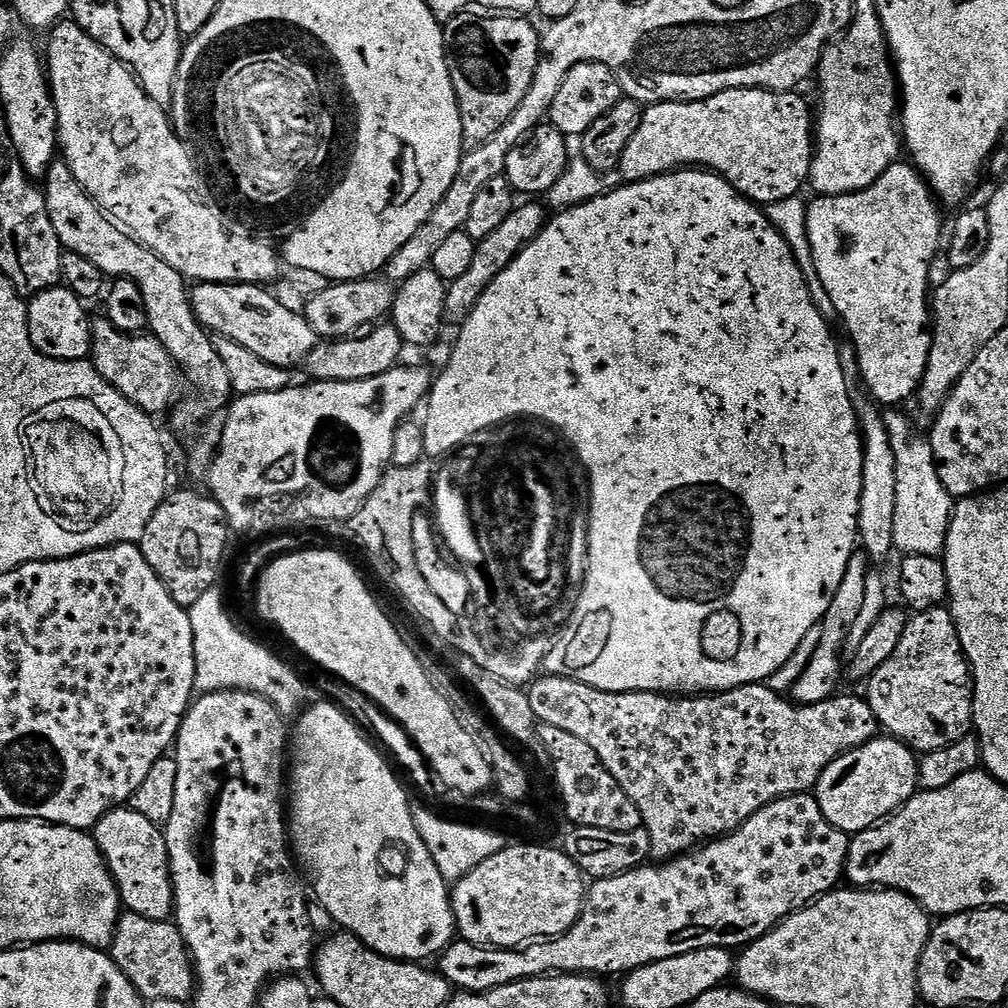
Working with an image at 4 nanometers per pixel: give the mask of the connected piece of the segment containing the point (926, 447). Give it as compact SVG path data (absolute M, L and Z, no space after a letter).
M900 410L885 411L883 418L890 434L890 442L894 446L898 474L898 506L894 506L896 548L910 556L940 556L944 551L948 527L952 521L954 498L946 490L946 486L942 486L942 478L938 478L931 443L916 433L911 418L903 416Z

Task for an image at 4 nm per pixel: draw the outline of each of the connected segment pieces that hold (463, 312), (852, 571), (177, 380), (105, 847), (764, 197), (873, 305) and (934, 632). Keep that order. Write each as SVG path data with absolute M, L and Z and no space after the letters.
M540 202L517 203L516 207L512 209L510 218L506 218L506 222L502 222L502 226L498 226L498 230L494 230L494 234L486 234L486 238L482 238L477 243L472 265L463 272L462 278L448 284L444 315L449 325L463 325L464 321L470 318L470 314L474 314L474 306L478 306L478 302L490 286L490 282L494 282L494 278L498 278L498 274L502 274L502 270L506 270L506 266L510 266L510 262L514 262L514 258L520 251L530 242L534 242L534 238L538 238L544 225L549 223L550 216L545 205L536 203Z
M857 550L852 553L850 562L846 562L846 574L842 574L842 582L838 586L838 594L830 602L830 610L826 610L822 623L819 625L820 637L814 654L802 670L798 682L790 690L790 696L797 704L817 704L823 700L829 700L837 695L842 680L842 664L840 668L840 651L852 632L852 627L862 620L862 606L866 606L866 578L870 574L870 561L867 552Z
M107 318L93 319L90 363L105 382L153 418L177 403L176 387L182 384L178 365L166 346L151 334L129 334L116 329Z
M121 806L113 808L98 821L94 835L120 891L121 905L142 918L168 920L176 907L176 895L165 829L142 818L142 814L135 812L131 806Z
M731 88L705 100L665 100L663 104L645 107L642 126L638 126L638 134L630 138L618 171L625 181L635 182L699 166L723 176L734 190L757 206L780 204L806 188L814 155L814 112L808 109L800 94L796 90L769 92L767 88Z
M908 162L891 164L866 190L851 192L845 196L816 196L813 201L813 204L808 208L808 213L804 216L802 228L803 231L809 234L810 250L813 251L814 267L818 272L818 278L821 279L822 286L826 288L826 292L829 295L828 299L834 304L834 309L840 315L839 323L842 325L843 331L852 340L854 346L857 347L857 362L860 364L863 386L870 393L871 399L877 405L900 406L903 400L908 400L911 396L913 399L919 393L920 383L926 370L926 362L930 358L932 330L930 327L930 288L928 292L928 275L932 272L932 263L936 260L936 251L939 248L941 251L942 237L946 232L946 220L944 224L943 218L940 217L941 205L938 203L937 197L934 195L928 181Z
M947 607L931 608L925 612L917 612L909 619L906 630L898 642L898 647L873 676L866 681L866 699L874 710L877 725L887 735L911 746L917 753L923 754L942 750L942 746L950 746L950 742L958 742L969 735L972 722L972 673L968 659L964 656L964 647L958 638L956 623Z

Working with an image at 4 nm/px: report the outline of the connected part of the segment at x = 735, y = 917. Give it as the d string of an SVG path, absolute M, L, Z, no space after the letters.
M794 792L791 796L783 796L759 808L741 828L735 828L727 836L709 840L703 846L697 847L685 855L673 856L672 859L660 863L652 862L647 866L630 870L626 874L618 874L614 878L592 880L584 897L584 909L580 911L580 916L576 919L574 926L569 932L564 932L561 936L555 938L544 938L539 942L529 942L518 948L490 948L487 944L471 944L469 940L457 939L440 953L438 957L438 963L440 963L438 971L453 989L461 992L489 992L498 986L506 986L510 982L529 980L535 976L547 976L549 974L604 974L600 972L627 974L655 960L674 958L678 954L690 954L690 950L702 950L703 948L740 950L756 940L761 940L768 931L775 928L787 916L792 916L795 912L802 911L813 900L819 900L827 892L833 891L845 879L848 866L849 843L849 833L836 828L824 817L815 795L808 792Z

